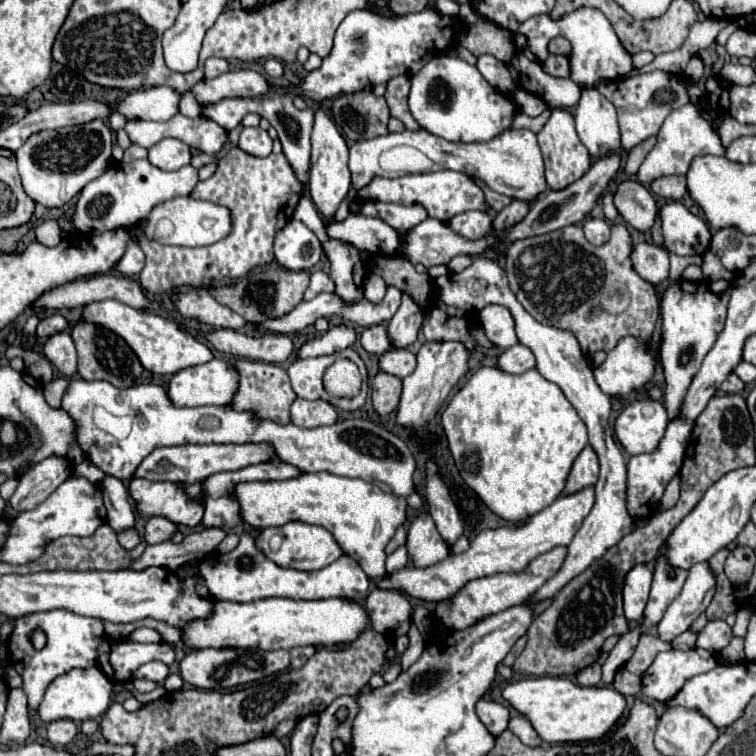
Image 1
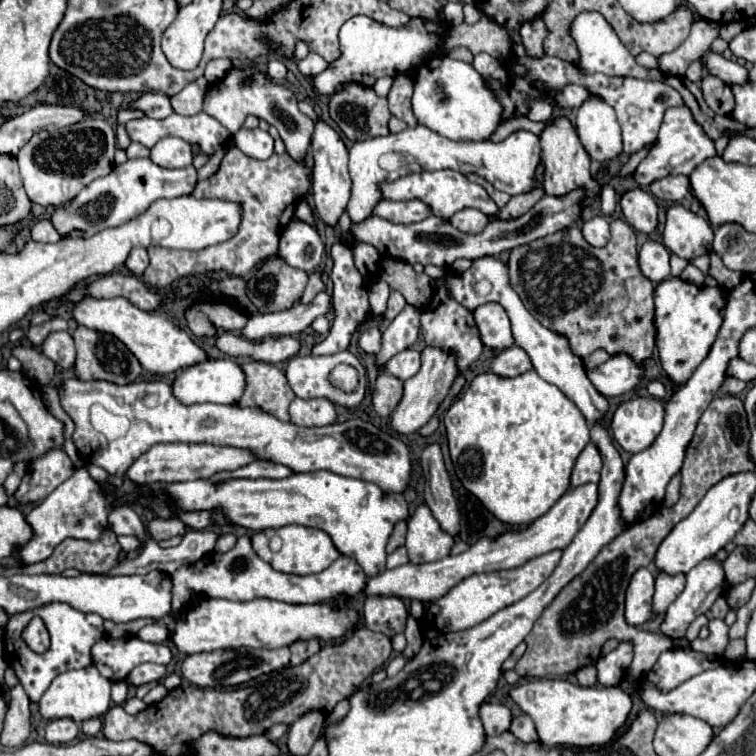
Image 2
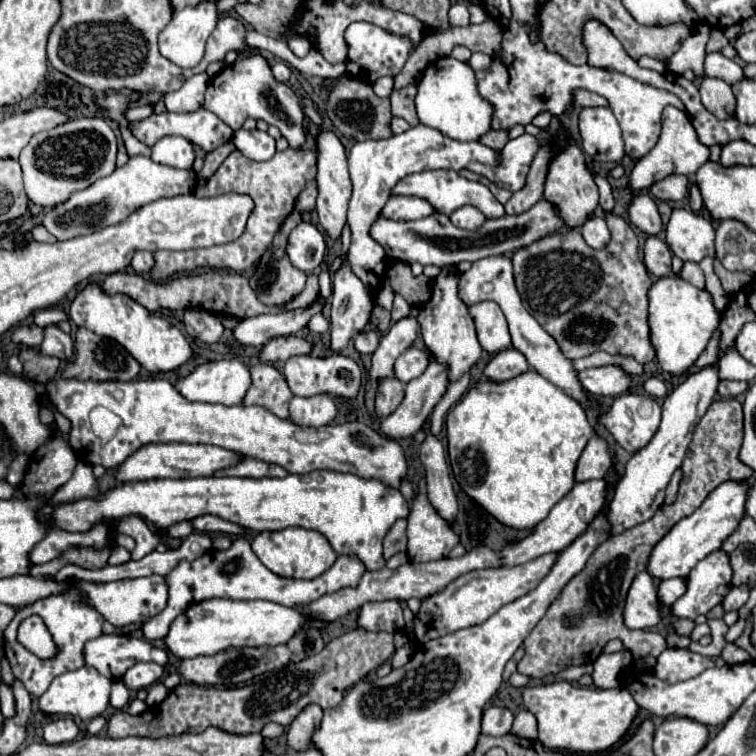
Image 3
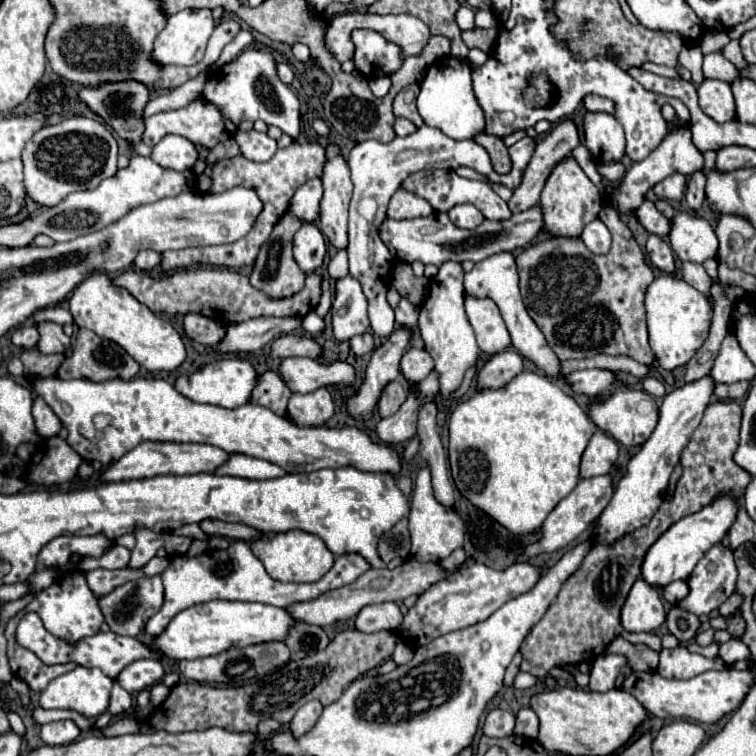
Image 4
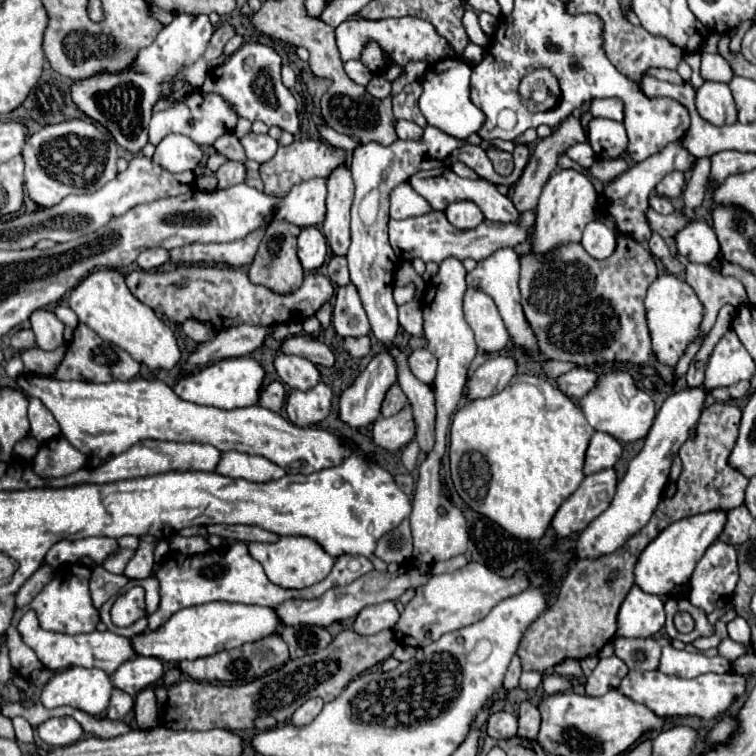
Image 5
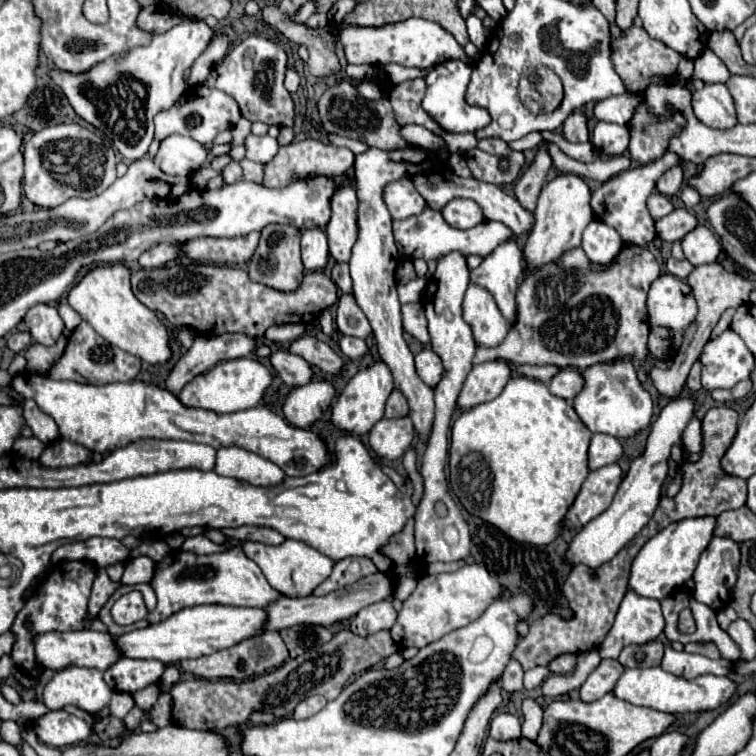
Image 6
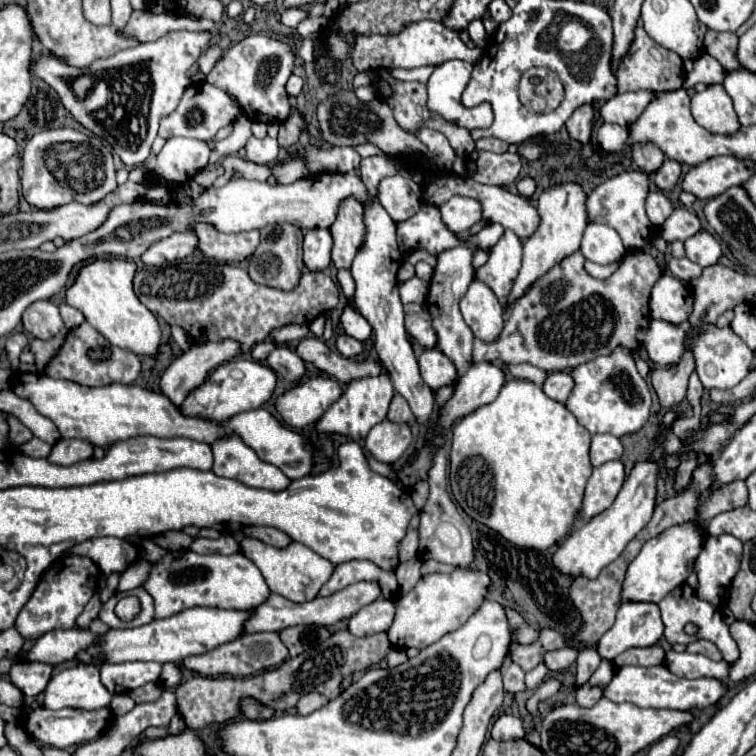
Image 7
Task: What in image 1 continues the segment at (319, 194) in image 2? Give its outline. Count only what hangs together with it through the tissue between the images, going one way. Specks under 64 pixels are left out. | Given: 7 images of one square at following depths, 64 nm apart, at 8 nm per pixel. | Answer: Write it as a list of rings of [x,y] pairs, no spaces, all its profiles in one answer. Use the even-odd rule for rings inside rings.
[[[322,108],[314,112],[314,130],[312,130],[312,170],[308,192],[318,212],[326,218],[332,218],[338,210],[338,204],[344,200],[350,188],[350,170],[348,170],[348,146],[336,124],[326,116]]]

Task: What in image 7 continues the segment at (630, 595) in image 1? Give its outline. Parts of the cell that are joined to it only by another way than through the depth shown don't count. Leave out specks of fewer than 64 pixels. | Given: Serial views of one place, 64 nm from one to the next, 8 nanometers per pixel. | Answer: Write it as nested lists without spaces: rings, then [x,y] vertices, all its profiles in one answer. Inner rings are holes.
[[[622,602],[614,626],[600,638],[596,650],[602,658],[614,660],[628,648],[652,646],[664,632],[660,608],[654,602]]]

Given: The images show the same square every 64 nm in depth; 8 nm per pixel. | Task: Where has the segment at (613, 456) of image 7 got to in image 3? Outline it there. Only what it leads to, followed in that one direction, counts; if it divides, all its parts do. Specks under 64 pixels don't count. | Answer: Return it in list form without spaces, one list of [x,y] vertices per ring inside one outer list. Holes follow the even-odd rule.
[[[592,436],[578,460],[574,478],[576,478],[576,482],[598,480],[606,474],[606,470],[610,466],[612,466],[612,450],[610,450],[608,442],[600,436]]]

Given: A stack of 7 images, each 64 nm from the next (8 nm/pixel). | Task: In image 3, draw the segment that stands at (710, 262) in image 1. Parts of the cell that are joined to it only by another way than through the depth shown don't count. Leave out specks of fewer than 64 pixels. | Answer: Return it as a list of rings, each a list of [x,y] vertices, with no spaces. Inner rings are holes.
[[[718,258],[714,260],[714,272],[716,272],[716,276],[720,278],[722,288],[724,288],[728,294],[736,294],[742,286],[748,286],[748,282],[752,282],[752,276],[748,276],[748,274],[740,274],[740,272],[730,272],[730,270],[726,270],[726,268],[720,264]]]

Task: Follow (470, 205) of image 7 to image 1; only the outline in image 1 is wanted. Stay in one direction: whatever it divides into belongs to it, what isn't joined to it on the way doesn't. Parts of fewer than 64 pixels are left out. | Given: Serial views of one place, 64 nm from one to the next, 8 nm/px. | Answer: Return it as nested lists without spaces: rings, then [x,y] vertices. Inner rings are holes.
[[[470,210],[470,212],[462,212],[458,216],[454,216],[448,226],[468,238],[468,240],[478,240],[478,238],[484,238],[490,228],[492,228],[492,216],[488,212],[482,212],[482,210]]]

